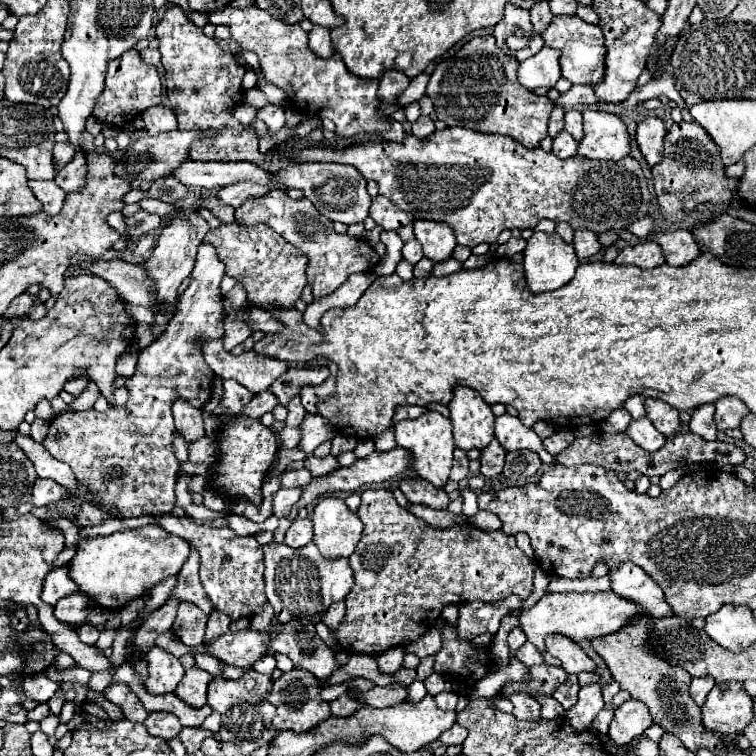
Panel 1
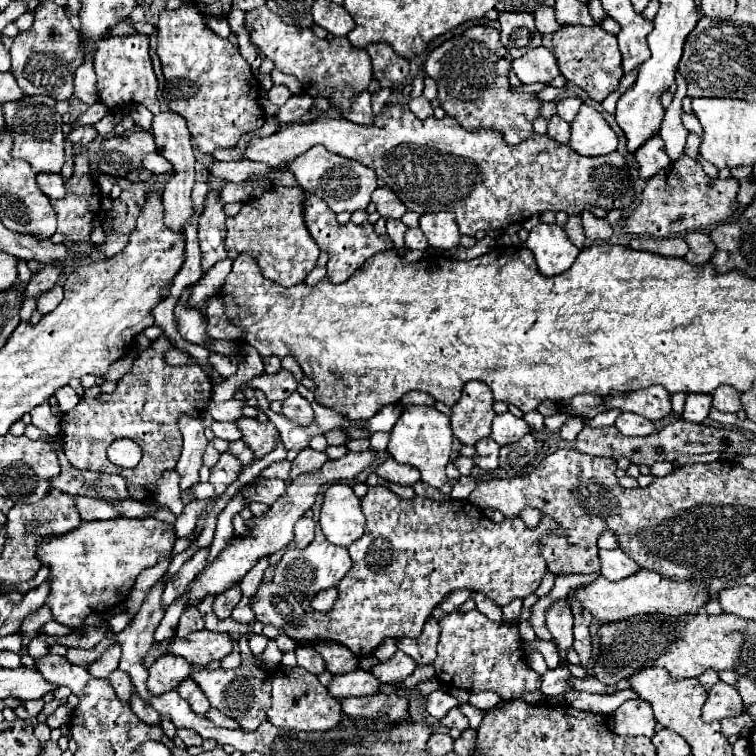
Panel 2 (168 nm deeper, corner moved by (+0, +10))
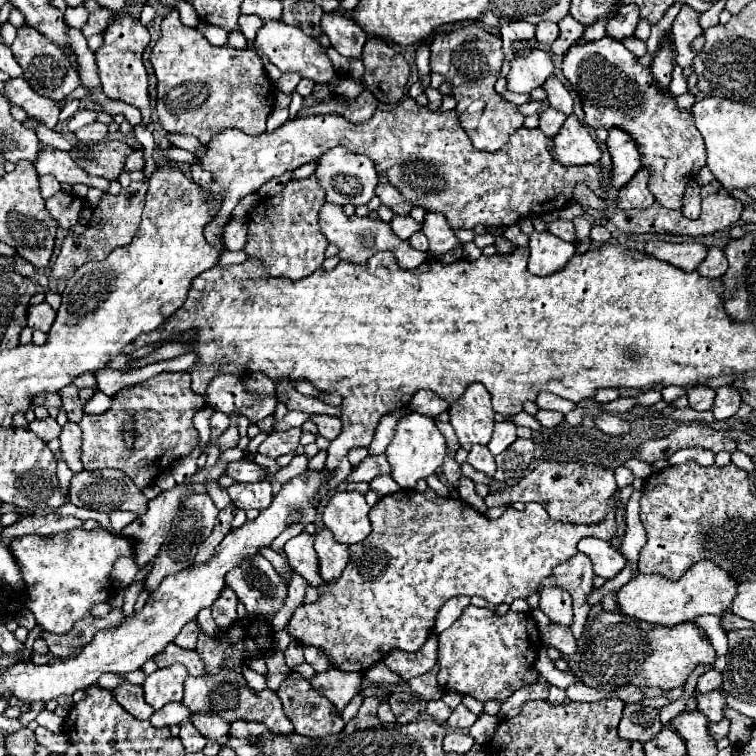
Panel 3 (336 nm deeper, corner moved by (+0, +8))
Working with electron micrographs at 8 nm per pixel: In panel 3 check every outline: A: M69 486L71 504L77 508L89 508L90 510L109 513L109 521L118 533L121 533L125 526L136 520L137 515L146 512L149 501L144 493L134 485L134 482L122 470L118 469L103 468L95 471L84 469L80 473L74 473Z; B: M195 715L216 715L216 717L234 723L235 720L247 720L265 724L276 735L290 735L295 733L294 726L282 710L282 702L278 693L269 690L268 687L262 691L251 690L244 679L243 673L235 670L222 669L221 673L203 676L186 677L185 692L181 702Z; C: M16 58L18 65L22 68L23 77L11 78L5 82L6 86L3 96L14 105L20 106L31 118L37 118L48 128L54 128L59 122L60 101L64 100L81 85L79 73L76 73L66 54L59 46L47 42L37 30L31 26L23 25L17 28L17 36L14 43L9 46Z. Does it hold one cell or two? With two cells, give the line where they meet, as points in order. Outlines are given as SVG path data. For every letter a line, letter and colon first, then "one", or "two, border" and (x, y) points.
A: two, border (109, 513), (119, 509), (133, 511), (137, 514)
B: one
C: two, border (23, 76), (37, 93), (59, 102)

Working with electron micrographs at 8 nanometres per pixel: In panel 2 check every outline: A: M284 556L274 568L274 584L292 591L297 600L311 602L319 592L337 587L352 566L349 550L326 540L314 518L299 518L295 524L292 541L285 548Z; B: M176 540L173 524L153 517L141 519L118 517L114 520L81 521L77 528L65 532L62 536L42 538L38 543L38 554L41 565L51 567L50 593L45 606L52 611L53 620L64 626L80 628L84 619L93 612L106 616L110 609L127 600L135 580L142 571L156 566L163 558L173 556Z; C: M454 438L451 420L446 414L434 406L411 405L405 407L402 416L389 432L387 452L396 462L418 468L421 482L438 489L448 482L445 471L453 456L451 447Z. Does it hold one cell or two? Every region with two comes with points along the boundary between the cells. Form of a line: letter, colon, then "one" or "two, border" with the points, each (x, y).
A: two, border (317, 527), (314, 529), (313, 537), (304, 547), (288, 547)
B: one
C: one

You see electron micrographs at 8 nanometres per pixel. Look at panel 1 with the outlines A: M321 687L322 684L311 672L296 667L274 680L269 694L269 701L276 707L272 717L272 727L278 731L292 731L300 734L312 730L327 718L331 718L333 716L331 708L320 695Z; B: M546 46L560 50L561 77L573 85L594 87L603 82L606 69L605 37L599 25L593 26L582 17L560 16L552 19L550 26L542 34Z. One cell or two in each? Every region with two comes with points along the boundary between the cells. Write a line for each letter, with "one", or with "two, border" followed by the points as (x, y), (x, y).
A: one
B: one

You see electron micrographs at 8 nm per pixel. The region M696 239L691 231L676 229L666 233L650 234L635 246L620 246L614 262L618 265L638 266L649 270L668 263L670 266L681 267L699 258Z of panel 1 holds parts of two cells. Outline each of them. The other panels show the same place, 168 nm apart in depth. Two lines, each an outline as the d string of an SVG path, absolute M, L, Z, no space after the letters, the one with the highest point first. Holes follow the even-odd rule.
M676 229L666 233L650 234L646 240L657 242L661 246L666 263L670 266L686 266L701 255L694 235L688 230Z
M642 240L635 246L627 244L620 246L614 262L618 265L632 265L649 270L666 263L666 257L664 257L664 252L657 242Z

